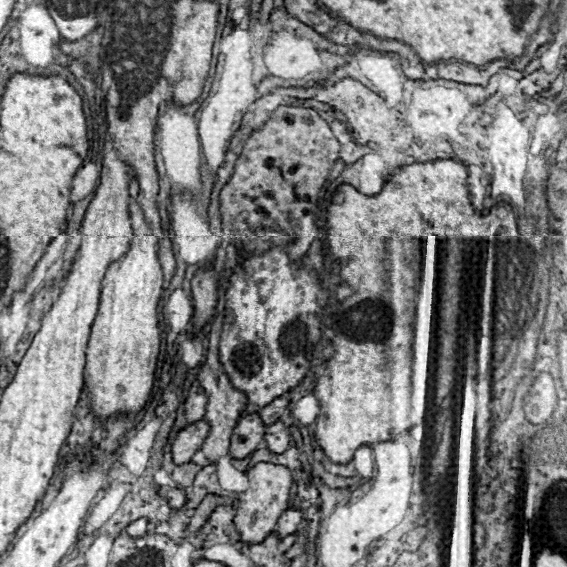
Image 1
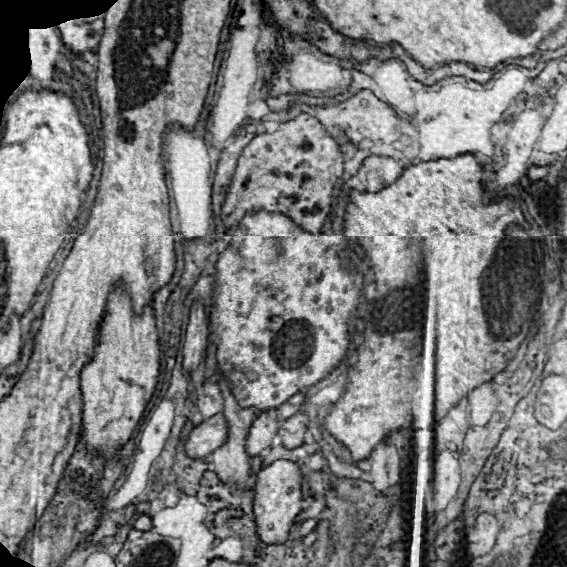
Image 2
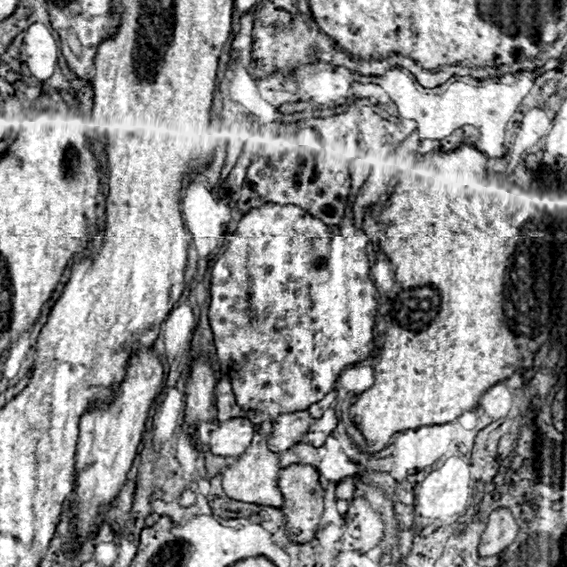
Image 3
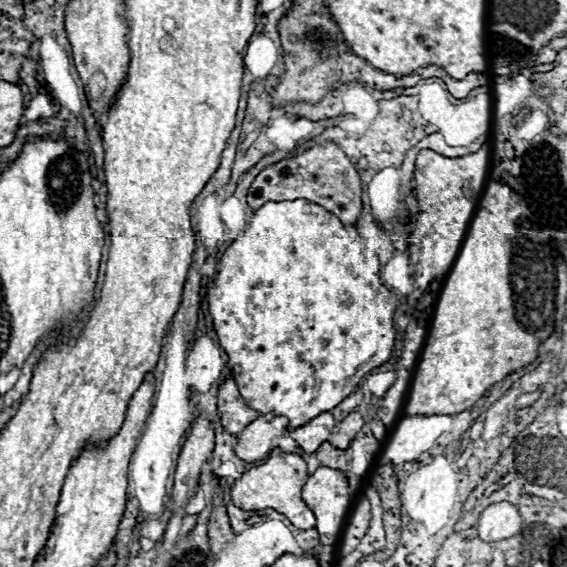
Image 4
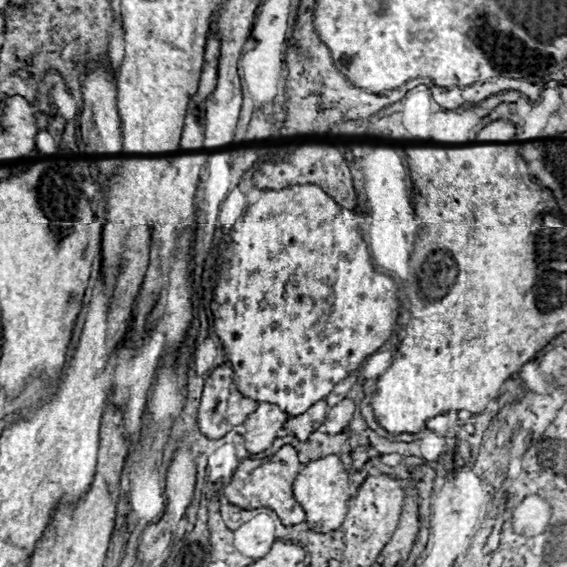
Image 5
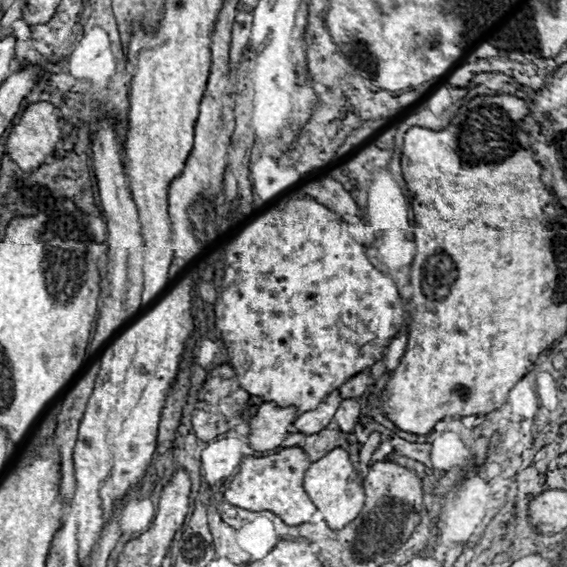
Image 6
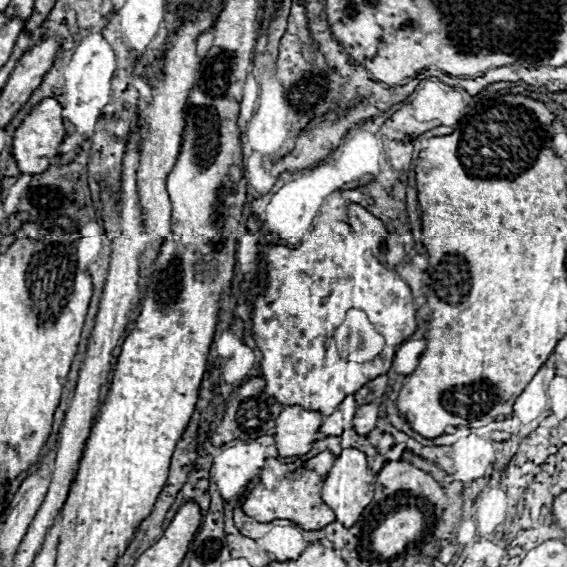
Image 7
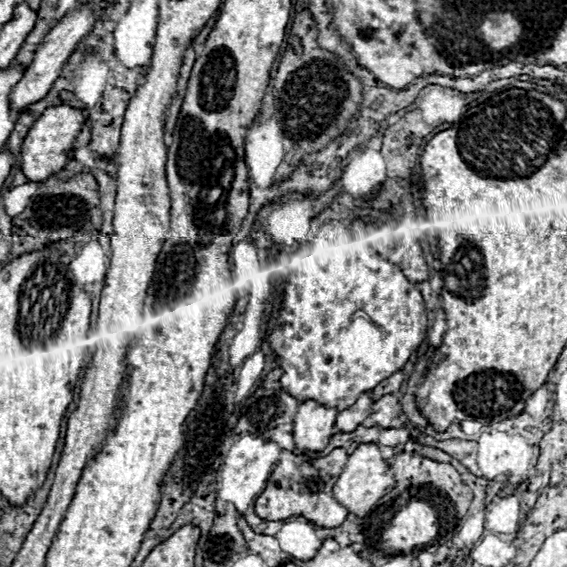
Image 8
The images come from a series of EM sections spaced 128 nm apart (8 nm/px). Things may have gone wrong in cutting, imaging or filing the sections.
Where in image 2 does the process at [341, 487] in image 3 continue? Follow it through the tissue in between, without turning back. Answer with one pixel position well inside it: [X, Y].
[319, 506]

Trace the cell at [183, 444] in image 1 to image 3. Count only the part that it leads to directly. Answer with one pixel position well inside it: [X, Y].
[230, 440]

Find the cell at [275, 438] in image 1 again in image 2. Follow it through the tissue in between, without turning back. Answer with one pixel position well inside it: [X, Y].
[291, 435]

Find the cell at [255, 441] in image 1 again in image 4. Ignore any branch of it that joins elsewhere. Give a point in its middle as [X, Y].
[310, 438]

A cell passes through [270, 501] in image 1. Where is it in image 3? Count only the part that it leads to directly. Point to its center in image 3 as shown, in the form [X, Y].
[303, 498]

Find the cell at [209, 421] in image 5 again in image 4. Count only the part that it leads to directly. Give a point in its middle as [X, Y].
[234, 414]

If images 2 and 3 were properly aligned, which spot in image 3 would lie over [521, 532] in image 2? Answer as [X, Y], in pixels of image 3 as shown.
[526, 533]

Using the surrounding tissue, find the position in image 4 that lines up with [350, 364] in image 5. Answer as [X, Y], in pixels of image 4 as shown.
[367, 376]

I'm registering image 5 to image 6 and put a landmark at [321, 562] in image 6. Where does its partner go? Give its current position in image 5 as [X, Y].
[325, 561]

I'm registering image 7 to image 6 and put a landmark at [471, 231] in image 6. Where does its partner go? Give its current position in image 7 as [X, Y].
[476, 236]

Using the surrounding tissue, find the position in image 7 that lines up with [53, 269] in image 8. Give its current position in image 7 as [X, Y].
[57, 268]

